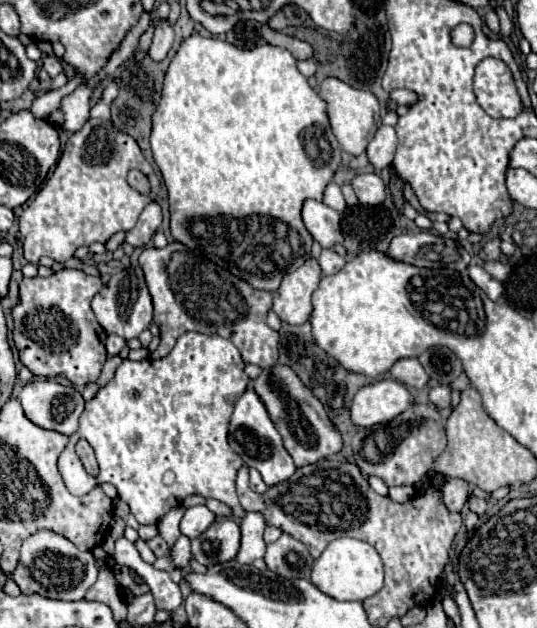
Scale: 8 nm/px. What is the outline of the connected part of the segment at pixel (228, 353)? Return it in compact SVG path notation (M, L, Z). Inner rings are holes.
M184 332L172 352L160 360L122 360L116 370L116 376L98 390L98 394L86 402L86 408L80 416L80 428L70 436L68 446L58 458L58 470L66 488L74 496L90 492L96 484L110 482L118 490L118 498L130 506L130 512L140 524L156 524L168 510L180 506L182 500L190 494L204 498L216 498L232 508L236 518L242 518L246 512L236 496L236 474L244 466L242 458L228 446L228 420L234 410L234 402L246 392L248 376L244 374L244 362L238 348L216 334L198 334ZM84 438L96 454L100 476L92 478L84 470L74 446Z

